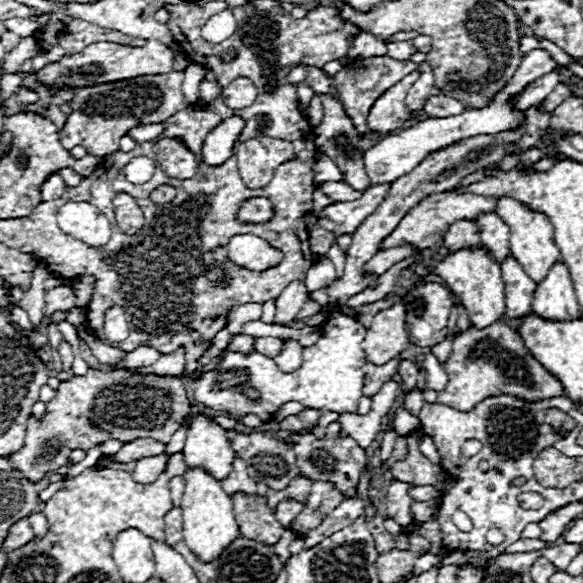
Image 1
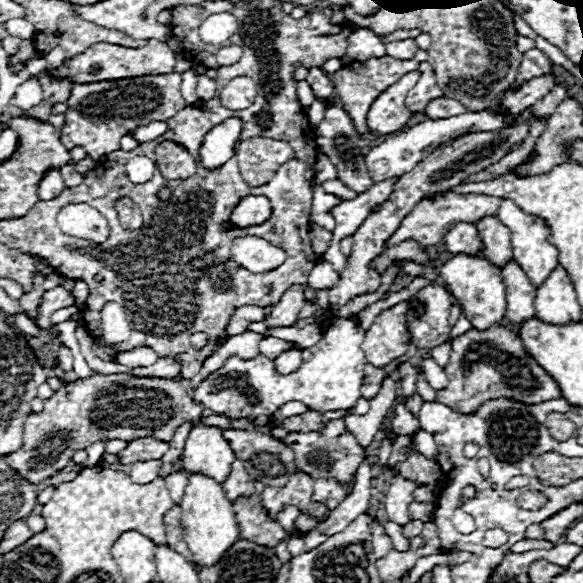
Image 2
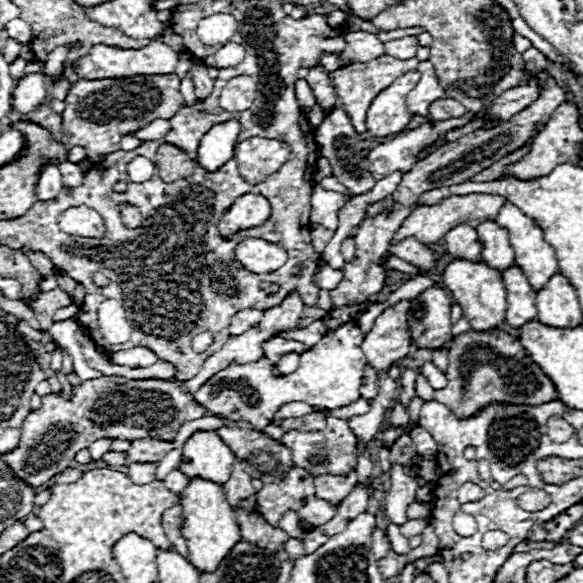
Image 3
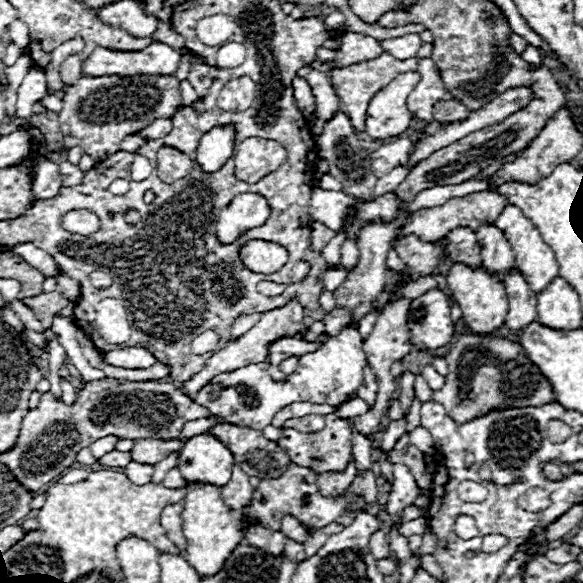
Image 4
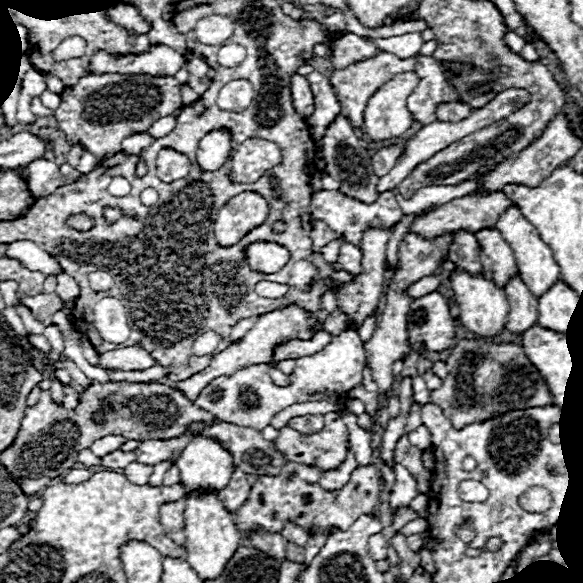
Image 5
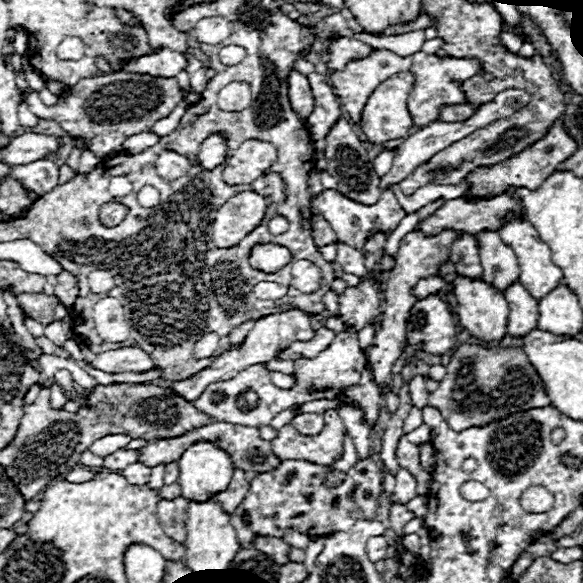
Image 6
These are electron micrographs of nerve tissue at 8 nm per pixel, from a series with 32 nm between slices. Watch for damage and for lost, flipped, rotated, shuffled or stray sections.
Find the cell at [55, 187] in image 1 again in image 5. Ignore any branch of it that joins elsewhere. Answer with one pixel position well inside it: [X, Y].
[43, 178]

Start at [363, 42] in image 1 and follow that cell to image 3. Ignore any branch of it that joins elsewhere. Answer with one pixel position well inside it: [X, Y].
[361, 47]

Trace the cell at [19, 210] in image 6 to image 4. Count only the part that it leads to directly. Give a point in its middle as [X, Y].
[13, 198]

